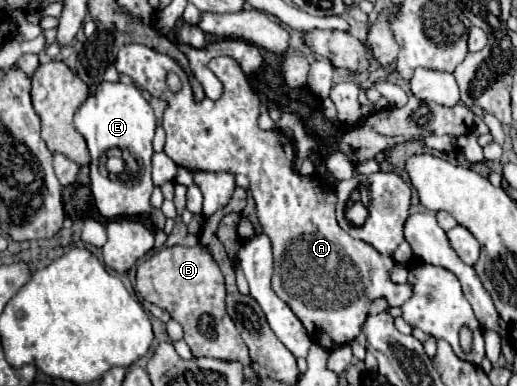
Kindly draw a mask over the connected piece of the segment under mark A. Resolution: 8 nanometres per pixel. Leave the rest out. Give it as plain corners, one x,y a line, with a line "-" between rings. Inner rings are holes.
124,46
116,54
114,66
120,74
130,76
136,86
148,88
152,96
168,102
162,118
166,130
164,152
176,166
244,174
250,180
258,222
274,250
272,290
294,310
308,336
318,346
334,350
352,342
368,316
368,300
382,296
390,306
402,306
410,298
410,284
392,284
388,278
394,260
382,256
370,248
370,244
354,240
338,226
334,188
316,176
302,176
296,172
294,140
278,130
260,130
258,114
262,100
252,92
246,74
232,58
220,56
209,61
207,66
222,82
224,92
218,100
206,98
200,102
194,100
188,74
172,58
148,46
-
168,72
180,76
182,88
178,92
170,92
166,84
-
360,276
364,288
361,297

